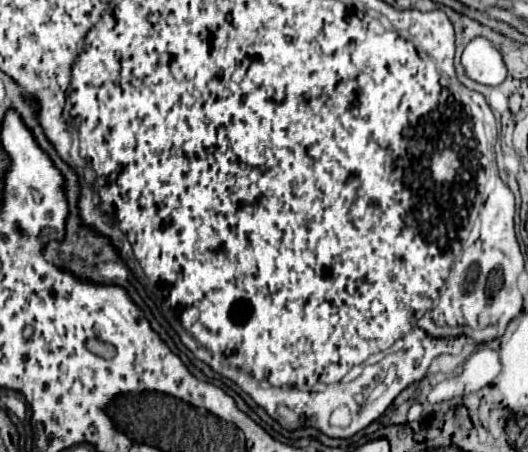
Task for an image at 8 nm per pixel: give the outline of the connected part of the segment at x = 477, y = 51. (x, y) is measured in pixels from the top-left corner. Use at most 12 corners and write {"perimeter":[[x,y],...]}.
{"perimeter":[[486,37],[462,53],[466,75],[496,87],[506,79],[504,59]]}

